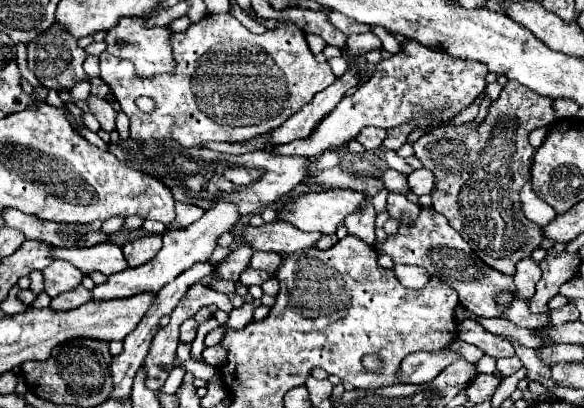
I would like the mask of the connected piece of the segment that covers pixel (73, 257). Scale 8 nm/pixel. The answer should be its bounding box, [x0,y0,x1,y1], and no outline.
[51,244,127,276]

